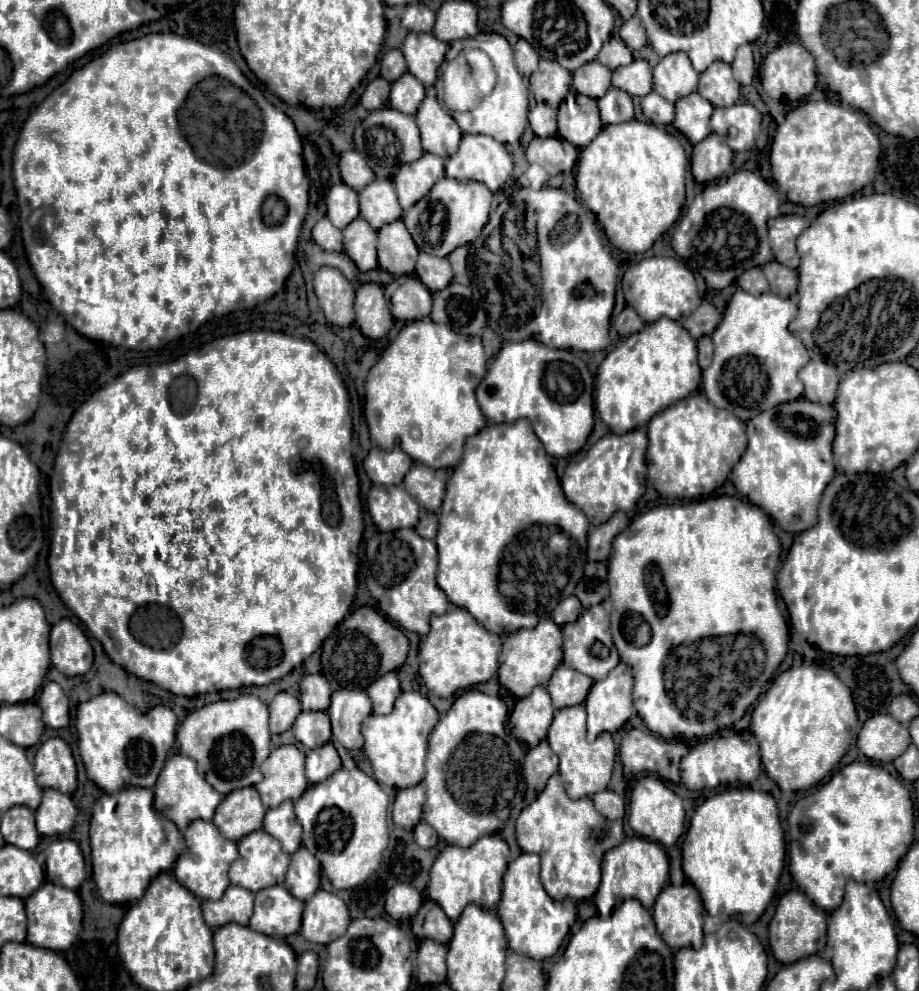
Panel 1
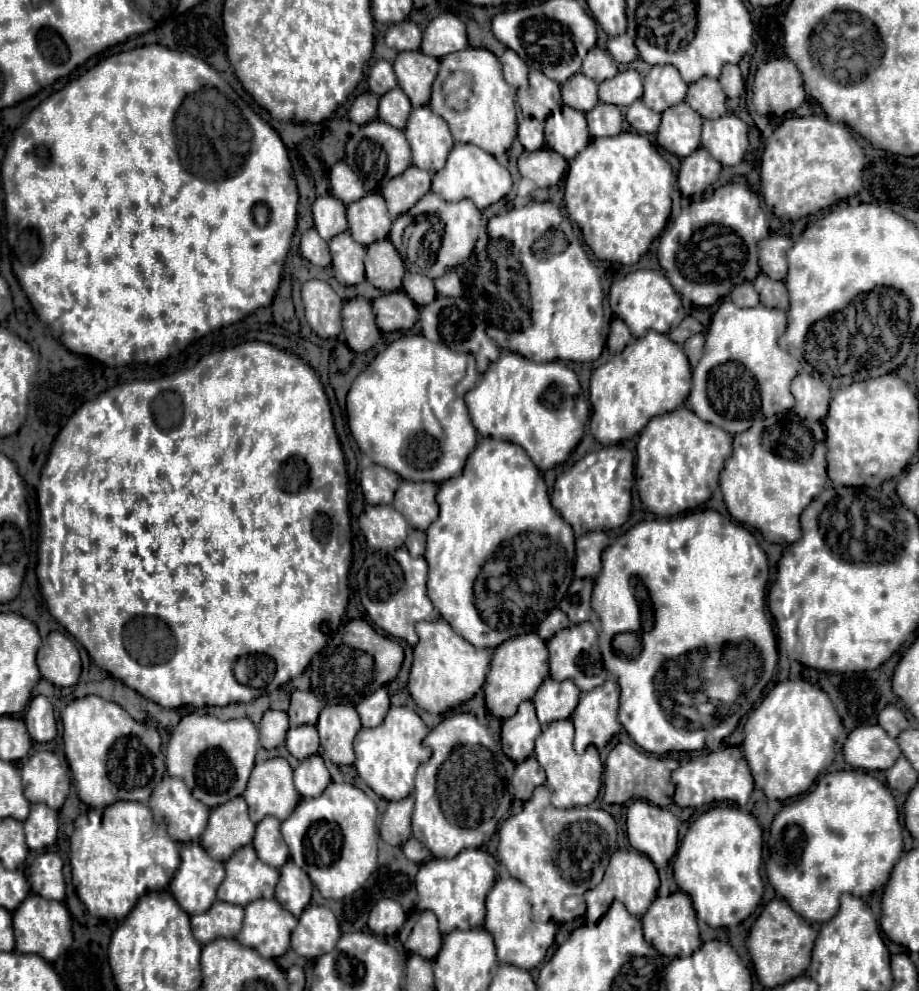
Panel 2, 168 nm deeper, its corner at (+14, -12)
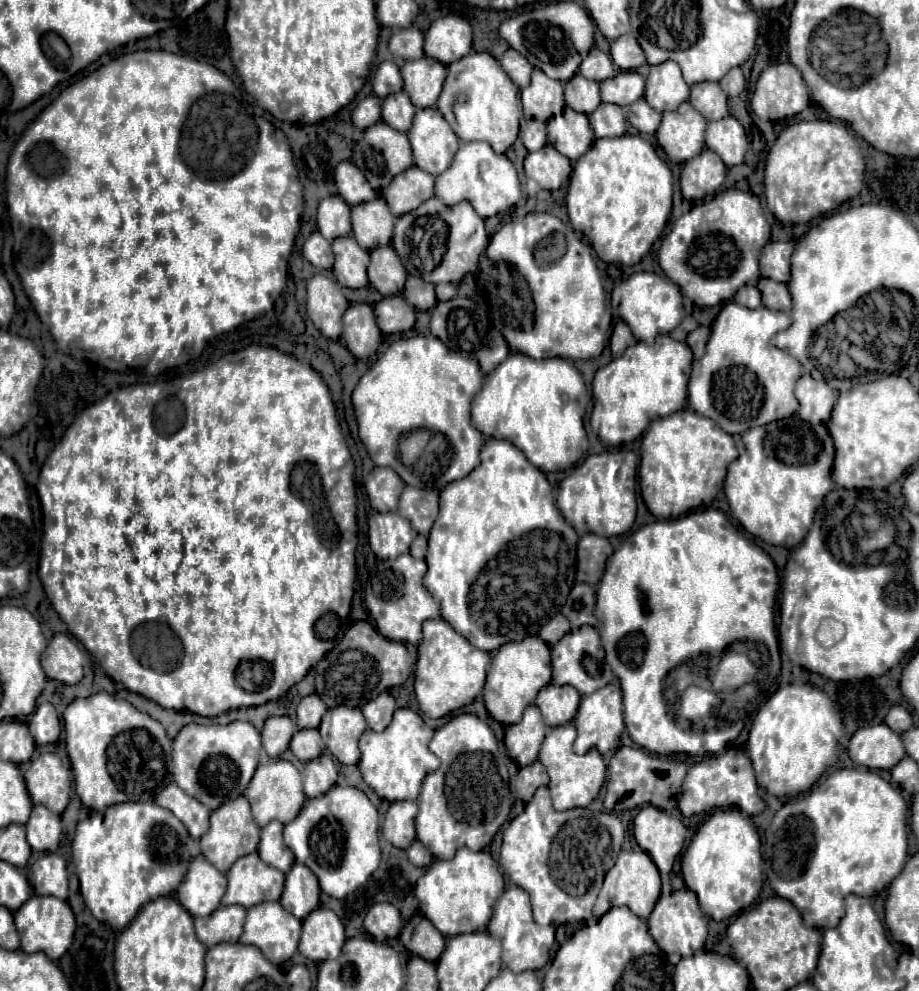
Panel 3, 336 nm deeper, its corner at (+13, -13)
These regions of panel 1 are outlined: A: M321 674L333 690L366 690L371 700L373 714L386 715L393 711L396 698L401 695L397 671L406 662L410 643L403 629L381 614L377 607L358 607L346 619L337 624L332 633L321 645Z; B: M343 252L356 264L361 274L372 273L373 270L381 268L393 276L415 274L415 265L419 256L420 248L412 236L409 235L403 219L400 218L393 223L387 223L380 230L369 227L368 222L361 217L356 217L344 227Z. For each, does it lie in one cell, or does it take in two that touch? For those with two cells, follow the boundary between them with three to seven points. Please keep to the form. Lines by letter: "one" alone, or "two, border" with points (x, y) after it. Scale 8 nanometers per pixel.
A: two, border (396, 672), (389, 671), (382, 674), (366, 689)
B: two, border (377, 230), (376, 258), (379, 267)

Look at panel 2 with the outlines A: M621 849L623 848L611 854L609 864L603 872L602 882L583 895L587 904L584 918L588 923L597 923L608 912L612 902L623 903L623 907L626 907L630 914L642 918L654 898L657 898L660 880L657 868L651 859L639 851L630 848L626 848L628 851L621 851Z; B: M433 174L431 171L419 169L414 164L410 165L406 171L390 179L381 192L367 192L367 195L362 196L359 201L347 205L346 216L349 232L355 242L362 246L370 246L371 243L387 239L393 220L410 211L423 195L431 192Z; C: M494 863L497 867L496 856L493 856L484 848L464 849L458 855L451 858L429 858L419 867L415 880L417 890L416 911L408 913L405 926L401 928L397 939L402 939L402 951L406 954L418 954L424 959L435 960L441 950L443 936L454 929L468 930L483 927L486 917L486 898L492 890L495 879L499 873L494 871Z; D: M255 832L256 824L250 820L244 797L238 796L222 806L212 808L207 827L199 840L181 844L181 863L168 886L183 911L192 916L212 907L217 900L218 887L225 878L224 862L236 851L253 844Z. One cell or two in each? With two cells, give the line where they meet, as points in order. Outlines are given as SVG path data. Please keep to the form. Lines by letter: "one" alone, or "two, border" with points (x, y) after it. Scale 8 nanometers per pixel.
A: one
B: two, border (381, 192), (386, 210), (392, 220)
C: two, border (416, 911), (419, 909), (431, 910), (437, 919), (438, 929), (443, 935)
D: two, border (199, 840), (202, 848), (212, 858), (223, 862)

